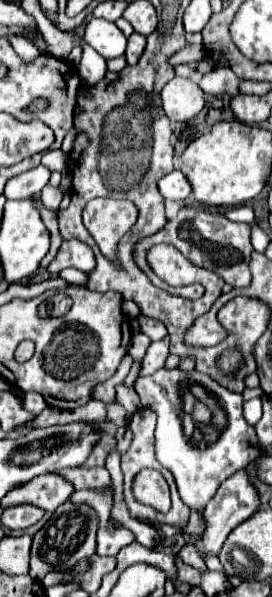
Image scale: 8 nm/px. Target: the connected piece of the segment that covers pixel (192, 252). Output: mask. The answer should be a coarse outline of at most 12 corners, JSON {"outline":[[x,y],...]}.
{"outline":[[181,208],[133,246],[159,286],[145,252],[173,244],[231,286],[249,286],[251,226]]}

